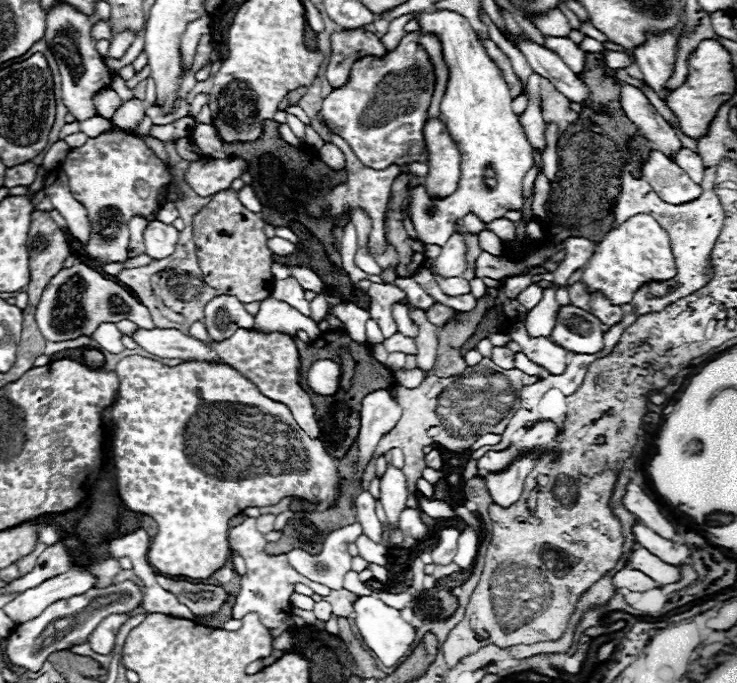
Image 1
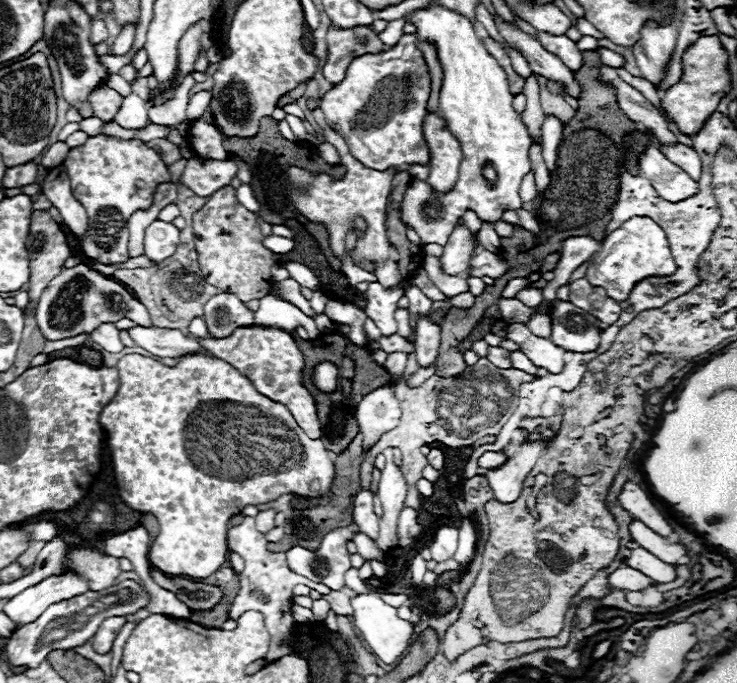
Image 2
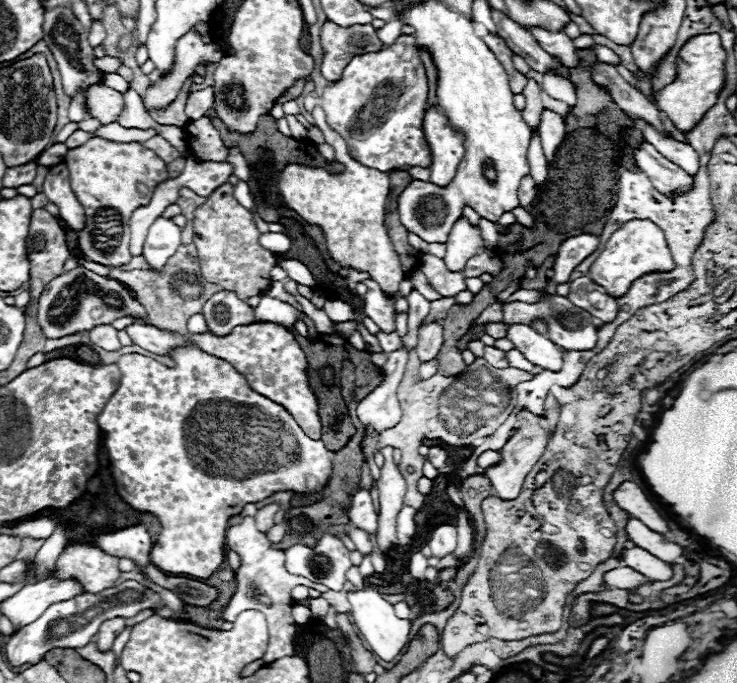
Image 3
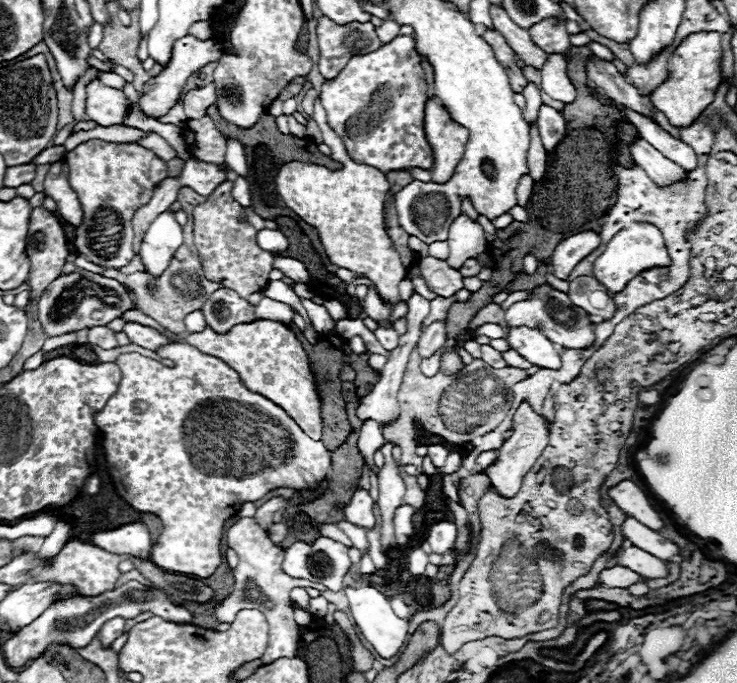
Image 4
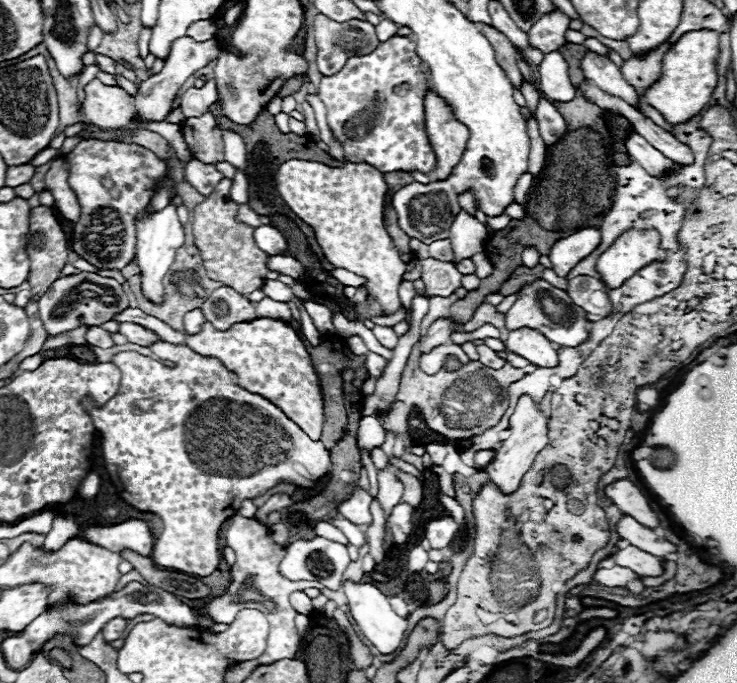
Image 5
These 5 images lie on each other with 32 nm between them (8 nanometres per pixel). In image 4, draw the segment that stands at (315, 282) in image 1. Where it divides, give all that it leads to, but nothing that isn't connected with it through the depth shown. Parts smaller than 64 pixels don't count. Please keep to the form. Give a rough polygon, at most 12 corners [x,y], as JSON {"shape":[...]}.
{"shape":[[274,258],[274,268],[300,284],[310,284],[310,272],[294,258]]}

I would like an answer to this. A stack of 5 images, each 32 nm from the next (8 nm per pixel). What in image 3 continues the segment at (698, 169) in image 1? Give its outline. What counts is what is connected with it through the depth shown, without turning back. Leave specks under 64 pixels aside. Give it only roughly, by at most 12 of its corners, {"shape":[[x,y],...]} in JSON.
{"shape":[[634,120],[644,138],[690,176],[700,158],[692,146],[662,138],[652,126]]}

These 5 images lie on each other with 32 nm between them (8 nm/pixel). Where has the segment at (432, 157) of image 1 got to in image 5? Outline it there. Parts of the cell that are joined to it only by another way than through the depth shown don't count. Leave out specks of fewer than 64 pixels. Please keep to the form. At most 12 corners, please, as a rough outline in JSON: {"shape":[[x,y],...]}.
{"shape":[[434,92],[424,100],[434,178],[446,180],[464,154],[468,128]]}

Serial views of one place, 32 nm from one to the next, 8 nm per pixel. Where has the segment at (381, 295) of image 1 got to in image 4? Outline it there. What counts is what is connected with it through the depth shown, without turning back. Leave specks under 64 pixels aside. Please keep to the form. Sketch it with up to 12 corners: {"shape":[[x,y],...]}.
{"shape":[[372,288],[364,298],[364,314],[378,322],[382,328],[392,328],[388,322],[392,310]]}

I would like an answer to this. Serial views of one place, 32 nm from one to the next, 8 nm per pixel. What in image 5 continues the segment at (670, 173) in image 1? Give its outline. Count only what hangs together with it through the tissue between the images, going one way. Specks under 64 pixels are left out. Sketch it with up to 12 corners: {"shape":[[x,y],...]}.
{"shape":[[636,132],[626,150],[650,176],[676,166]]}

